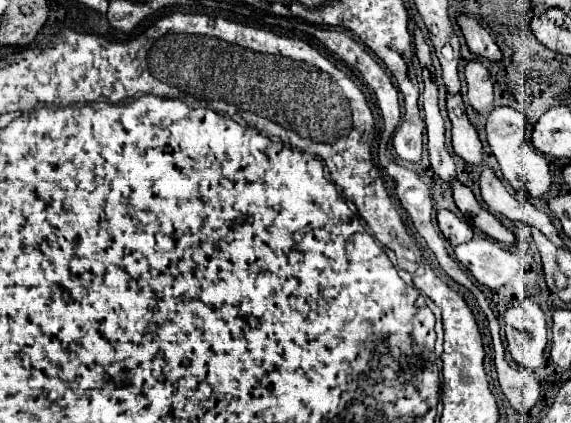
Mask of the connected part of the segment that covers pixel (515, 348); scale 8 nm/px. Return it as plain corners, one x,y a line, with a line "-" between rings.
526,299
510,307
504,315
504,333
512,357
528,369
538,369
544,361
546,319
538,303

